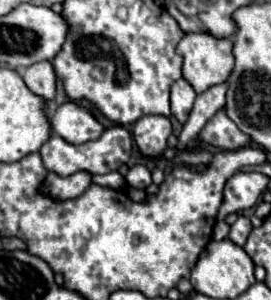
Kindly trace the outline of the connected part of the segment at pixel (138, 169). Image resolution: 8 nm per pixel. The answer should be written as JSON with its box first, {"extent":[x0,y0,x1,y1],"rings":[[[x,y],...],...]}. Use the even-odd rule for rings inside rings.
{"extent":[126,165,152,189],"rings":[[[134,165],[134,167],[130,167],[130,171],[128,171],[128,175],[126,175],[126,181],[128,181],[132,187],[136,187],[136,189],[146,189],[146,187],[152,183],[152,177],[150,177],[148,167],[144,167],[144,165]]]}

